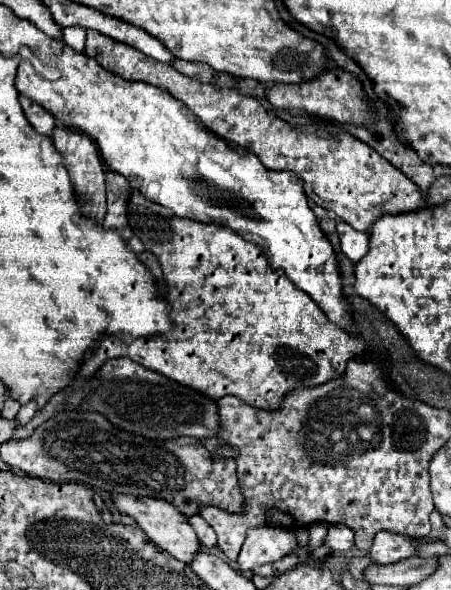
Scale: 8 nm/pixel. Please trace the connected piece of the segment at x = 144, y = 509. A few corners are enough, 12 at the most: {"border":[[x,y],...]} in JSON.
{"border":[[111,497],[147,537],[191,563],[201,543],[167,501]]}

